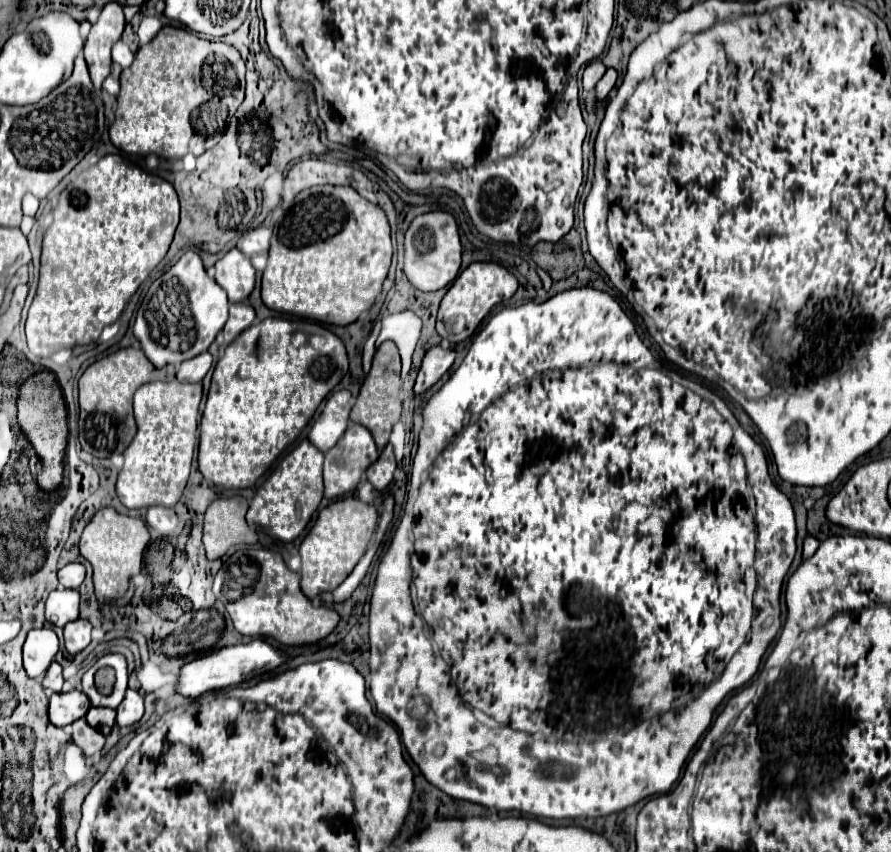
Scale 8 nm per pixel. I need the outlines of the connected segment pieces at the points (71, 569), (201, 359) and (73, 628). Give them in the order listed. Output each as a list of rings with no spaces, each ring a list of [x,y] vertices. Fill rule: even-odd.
[[[68,563],[58,571],[58,581],[66,589],[78,589],[86,577],[86,569],[82,563]]]
[[[206,351],[198,357],[192,357],[190,361],[184,361],[178,367],[176,379],[182,381],[182,383],[200,383],[210,367],[212,367],[212,355]]]
[[[78,619],[78,621],[72,621],[70,625],[66,625],[64,627],[64,641],[66,641],[68,653],[76,655],[82,649],[86,649],[92,641],[90,633],[92,633],[92,625],[86,619]]]

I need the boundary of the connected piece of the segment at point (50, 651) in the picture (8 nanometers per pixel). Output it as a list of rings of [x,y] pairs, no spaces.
[[[32,629],[24,643],[24,669],[28,677],[46,673],[58,653],[58,637],[52,629]]]

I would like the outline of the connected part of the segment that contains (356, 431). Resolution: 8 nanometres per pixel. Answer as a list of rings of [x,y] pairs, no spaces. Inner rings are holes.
[[[352,423],[346,429],[346,433],[340,437],[340,441],[326,453],[326,461],[324,461],[324,497],[334,499],[334,497],[342,497],[342,495],[354,491],[360,477],[362,477],[362,473],[376,459],[378,459],[378,449],[376,449],[376,443],[372,439],[372,433],[364,425]]]

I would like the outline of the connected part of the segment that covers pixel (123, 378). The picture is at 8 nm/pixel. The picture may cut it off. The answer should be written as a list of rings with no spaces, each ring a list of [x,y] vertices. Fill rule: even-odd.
[[[126,347],[118,349],[116,353],[94,361],[80,377],[80,445],[84,451],[92,453],[94,457],[110,457],[112,453],[124,453],[124,449],[132,443],[136,435],[136,421],[132,413],[132,395],[134,391],[148,383],[148,381],[168,381],[166,369],[156,369],[142,353],[142,349]]]

